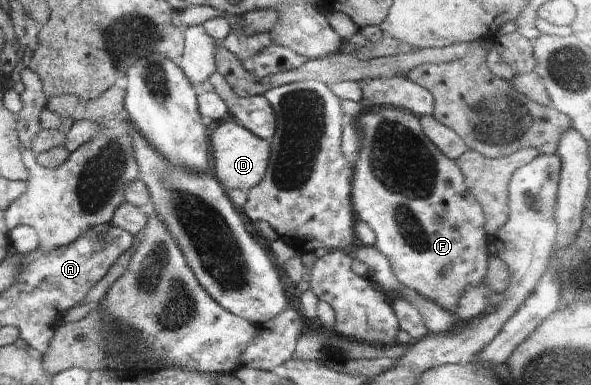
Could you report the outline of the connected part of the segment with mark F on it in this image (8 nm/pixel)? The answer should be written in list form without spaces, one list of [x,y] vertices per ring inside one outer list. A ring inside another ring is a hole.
[[[386,107],[379,108],[370,111],[366,111],[368,114],[359,114],[355,117],[362,128],[362,148],[360,148],[360,158],[354,166],[354,180],[352,180],[352,206],[354,210],[358,212],[358,218],[362,218],[362,222],[366,222],[375,236],[375,247],[388,259],[390,266],[392,267],[392,272],[396,275],[396,278],[402,282],[406,288],[410,290],[415,290],[418,294],[423,297],[434,301],[438,306],[445,308],[446,310],[454,313],[454,306],[460,298],[460,294],[466,290],[466,286],[474,286],[474,284],[480,284],[484,280],[487,268],[488,268],[488,242],[486,242],[486,229],[484,212],[480,202],[468,192],[466,184],[464,184],[464,176],[462,172],[458,170],[458,166],[448,160],[446,156],[442,156],[438,152],[438,148],[430,142],[430,139],[424,130],[422,130],[422,125],[420,124],[420,119],[409,111],[405,111],[399,108]]]

